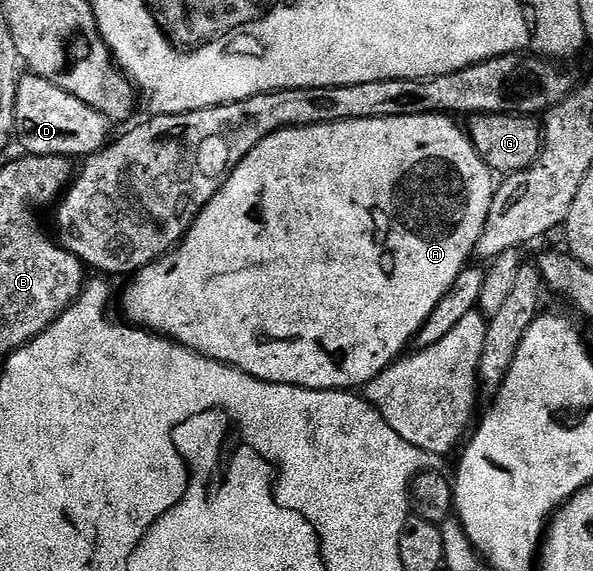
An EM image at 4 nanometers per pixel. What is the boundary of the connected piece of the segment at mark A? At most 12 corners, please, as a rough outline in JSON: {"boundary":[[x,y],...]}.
{"boundary":[[448,114],[283,128],[127,323],[360,390],[473,259]]}

